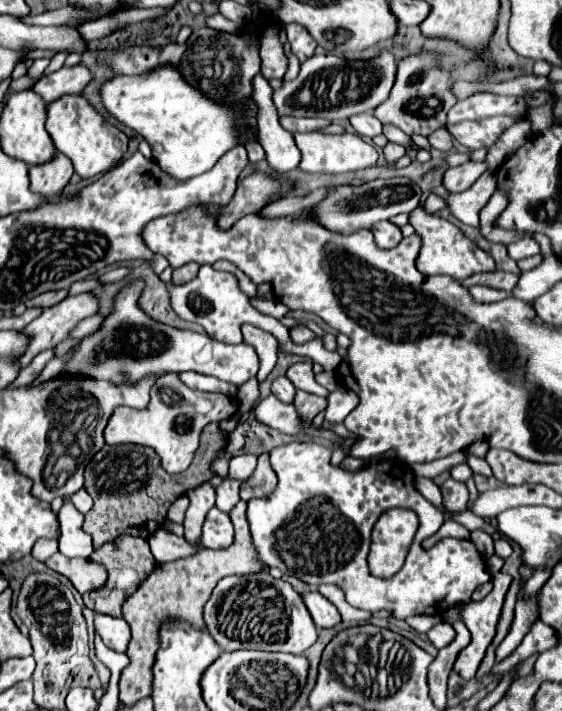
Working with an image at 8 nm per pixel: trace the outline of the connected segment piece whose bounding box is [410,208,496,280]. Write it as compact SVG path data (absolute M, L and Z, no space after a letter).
M416 208L410 214L410 224L416 228L416 232L422 236L422 248L420 248L420 256L416 260L416 268L422 274L446 274L452 276L454 280L466 280L472 274L478 272L492 272L496 268L494 258L484 252L482 248L478 248L472 240L468 240L462 230L458 226L454 226L452 222L426 214L424 208Z

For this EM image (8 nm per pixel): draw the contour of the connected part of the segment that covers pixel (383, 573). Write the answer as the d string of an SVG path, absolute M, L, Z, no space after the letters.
M392 508L378 518L372 530L372 544L368 554L372 576L390 578L404 566L416 528L418 518L412 510Z

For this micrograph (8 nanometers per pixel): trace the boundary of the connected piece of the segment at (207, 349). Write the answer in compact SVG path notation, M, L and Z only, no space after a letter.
M134 280L128 288L124 288L114 306L114 314L106 318L102 328L84 338L78 350L74 352L70 364L62 372L76 372L80 376L96 376L112 382L120 382L122 378L138 380L140 376L152 372L198 372L206 376L214 376L226 380L230 384L244 384L246 380L258 374L258 354L250 344L224 344L212 340L206 334L198 334L192 330L178 330L166 324L160 324L148 318L136 304L138 294L144 282Z

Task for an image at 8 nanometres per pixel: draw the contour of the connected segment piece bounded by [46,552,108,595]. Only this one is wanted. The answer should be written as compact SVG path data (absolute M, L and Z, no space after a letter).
M56 552L54 556L50 556L46 560L46 566L56 570L56 572L60 572L60 574L64 574L82 595L100 588L108 579L106 569L89 558L68 559L64 558L60 552Z

